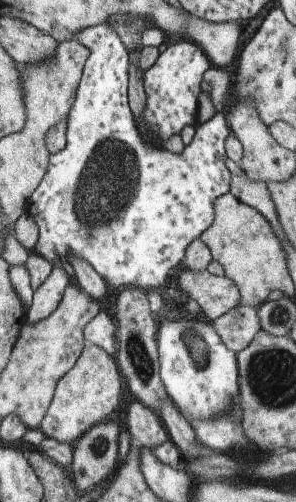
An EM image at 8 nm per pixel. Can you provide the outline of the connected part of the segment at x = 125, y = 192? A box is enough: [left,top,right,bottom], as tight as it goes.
[26,23,233,293]

